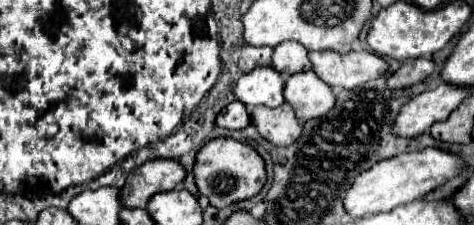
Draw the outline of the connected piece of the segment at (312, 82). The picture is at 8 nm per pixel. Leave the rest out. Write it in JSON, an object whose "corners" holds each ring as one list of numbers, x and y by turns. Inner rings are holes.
{"corners":[[301,71,285,81,285,101,293,107,299,121,321,117,335,105,335,95,313,71]]}

